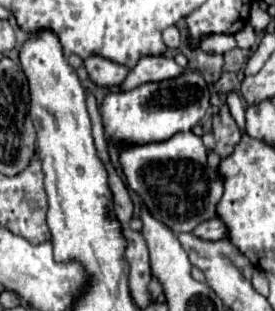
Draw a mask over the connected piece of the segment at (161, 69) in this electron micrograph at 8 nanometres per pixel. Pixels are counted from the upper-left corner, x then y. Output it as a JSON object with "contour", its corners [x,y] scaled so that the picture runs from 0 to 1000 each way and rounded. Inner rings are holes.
{"contour":[[[516,183],[502,196],[502,209],[487,222],[473,222],[465,248],[444,260],[436,293],[473,293],[502,273],[545,267],[545,260],[596,260],[596,254],[625,254],[647,248],[662,235],[662,215],[640,209],[633,190],[618,183]]]}

